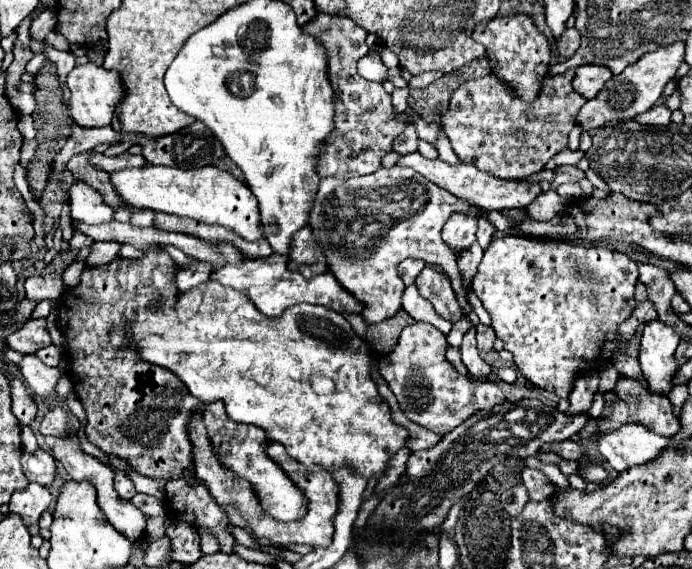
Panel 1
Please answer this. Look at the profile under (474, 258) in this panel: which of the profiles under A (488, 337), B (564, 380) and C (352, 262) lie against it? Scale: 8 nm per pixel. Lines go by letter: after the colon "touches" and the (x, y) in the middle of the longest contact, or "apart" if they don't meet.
A: apart
B: touches (476, 269)
C: touches (456, 262)

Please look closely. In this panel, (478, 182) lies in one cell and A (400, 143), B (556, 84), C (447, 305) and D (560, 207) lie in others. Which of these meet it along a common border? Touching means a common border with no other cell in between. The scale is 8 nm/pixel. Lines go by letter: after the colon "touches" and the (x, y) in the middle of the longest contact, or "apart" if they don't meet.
A: touches (408, 153)
B: touches (491, 174)
C: apart
D: touches (533, 200)

